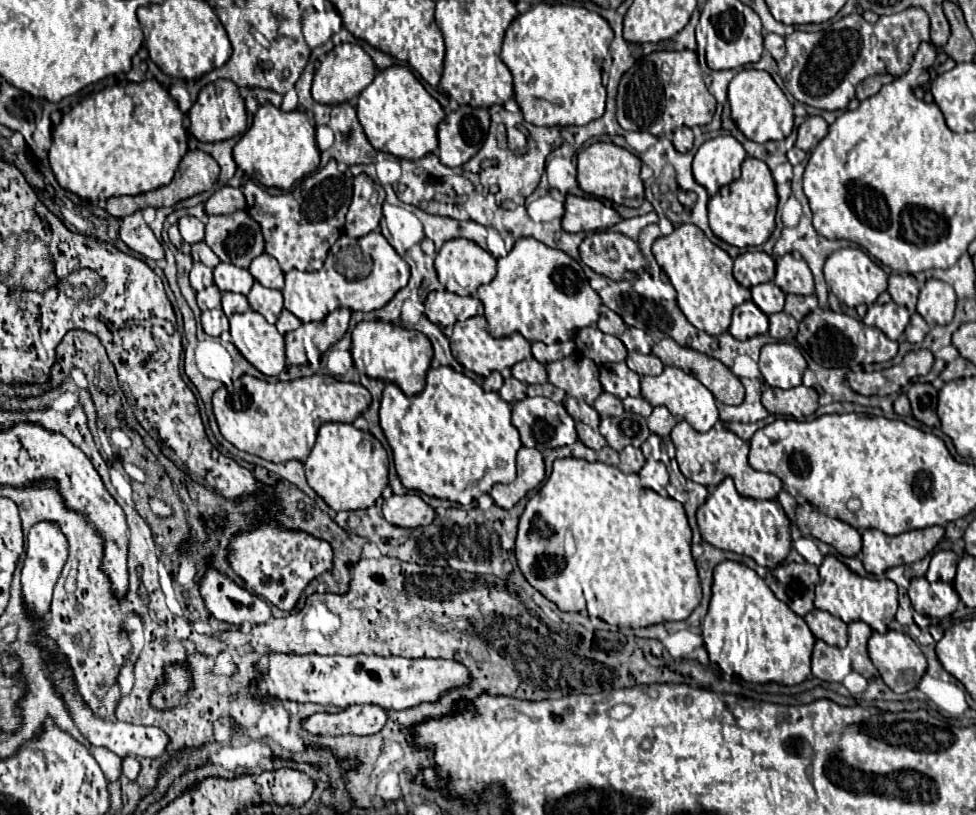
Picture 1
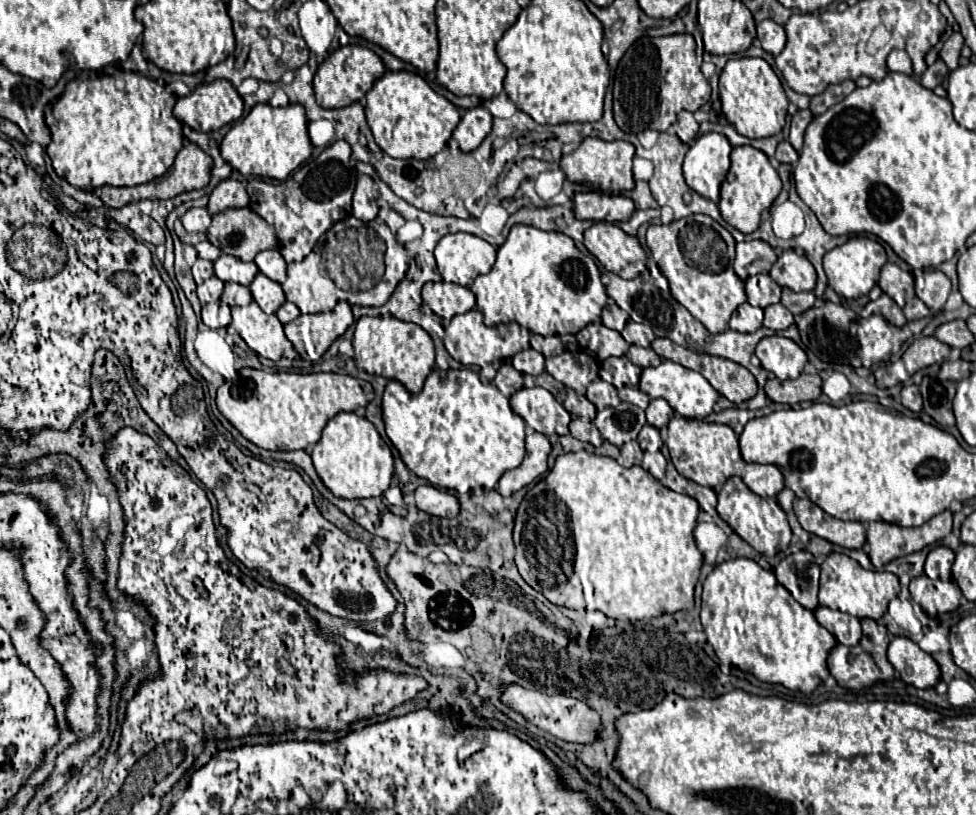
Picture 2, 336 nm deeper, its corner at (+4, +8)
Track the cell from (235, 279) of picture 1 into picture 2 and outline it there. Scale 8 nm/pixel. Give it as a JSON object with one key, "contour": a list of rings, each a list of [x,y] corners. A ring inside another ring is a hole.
{"contour":[[[221,255],[215,261],[215,275],[225,283],[249,285],[257,273],[259,269],[255,263],[245,263],[233,255]]]}

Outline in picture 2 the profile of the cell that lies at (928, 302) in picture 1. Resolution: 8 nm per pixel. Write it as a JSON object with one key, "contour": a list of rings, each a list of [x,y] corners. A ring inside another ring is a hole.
{"contour":[[[939,269],[917,271],[915,273],[915,293],[931,311],[941,311],[951,293],[951,281]]]}

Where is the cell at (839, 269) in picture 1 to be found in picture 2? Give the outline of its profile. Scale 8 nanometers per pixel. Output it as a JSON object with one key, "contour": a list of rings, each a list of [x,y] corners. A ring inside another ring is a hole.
{"contour":[[[851,237],[847,243],[831,249],[823,257],[823,267],[827,273],[829,285],[843,299],[857,299],[861,295],[867,295],[873,289],[873,285],[877,285],[879,271],[885,263],[887,263],[885,249],[881,247],[879,241],[869,239],[869,237]]]}

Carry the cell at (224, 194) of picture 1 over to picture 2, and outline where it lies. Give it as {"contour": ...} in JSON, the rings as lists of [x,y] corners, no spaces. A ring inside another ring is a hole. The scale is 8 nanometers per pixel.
{"contour":[[[225,179],[211,191],[207,211],[215,215],[229,207],[247,207],[247,205],[249,205],[249,197],[245,187],[235,179]]]}

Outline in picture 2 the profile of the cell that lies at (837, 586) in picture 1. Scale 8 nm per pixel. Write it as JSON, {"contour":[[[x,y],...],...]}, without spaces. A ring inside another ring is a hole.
{"contour":[[[831,553],[821,563],[821,583],[819,583],[819,605],[829,609],[839,609],[853,617],[881,619],[887,611],[887,603],[899,593],[899,579],[893,573],[867,571],[857,561],[843,553]]]}

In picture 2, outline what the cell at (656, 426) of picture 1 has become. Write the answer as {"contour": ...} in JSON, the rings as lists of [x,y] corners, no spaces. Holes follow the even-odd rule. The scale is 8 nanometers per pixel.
{"contour":[[[653,399],[649,403],[649,407],[645,409],[647,413],[647,423],[657,427],[659,431],[663,431],[669,423],[669,419],[675,415],[675,411],[669,407],[669,403],[665,399]]]}

